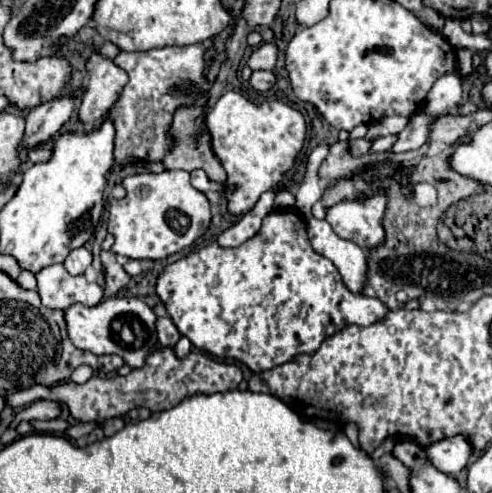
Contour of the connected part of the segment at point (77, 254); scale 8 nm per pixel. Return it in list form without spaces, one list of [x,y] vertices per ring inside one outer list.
[[[79,247],[67,255],[63,265],[71,275],[81,275],[91,265],[91,251],[85,247]]]

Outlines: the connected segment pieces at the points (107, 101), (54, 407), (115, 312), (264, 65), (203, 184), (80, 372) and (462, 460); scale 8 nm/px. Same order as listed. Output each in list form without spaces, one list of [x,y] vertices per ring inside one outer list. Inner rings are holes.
[[[91,53],[87,59],[87,73],[89,83],[79,107],[79,119],[91,125],[107,113],[115,99],[119,99],[129,77],[121,67],[117,67],[101,53]]]
[[[35,401],[25,411],[21,411],[11,427],[15,429],[21,421],[33,421],[33,419],[55,419],[61,415],[61,405],[57,401]]]
[[[107,297],[95,307],[75,303],[63,313],[69,339],[83,351],[91,351],[95,355],[115,353],[131,367],[141,367],[145,357],[159,347],[155,335],[155,313],[137,297]]]
[[[261,43],[253,49],[253,53],[247,59],[247,67],[255,69],[275,69],[277,63],[277,47],[273,43]]]
[[[203,169],[191,171],[191,185],[199,191],[221,191],[221,183],[215,183],[215,181],[207,179]]]
[[[81,365],[73,371],[71,380],[77,384],[83,384],[87,382],[92,376],[93,369],[88,365]]]
[[[453,435],[427,447],[429,461],[447,475],[457,475],[469,461],[473,447],[465,435]]]

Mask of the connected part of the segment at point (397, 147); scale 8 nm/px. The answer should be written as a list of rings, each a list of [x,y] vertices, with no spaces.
[[[423,111],[421,113],[415,113],[411,117],[411,125],[407,125],[399,135],[397,135],[397,141],[393,143],[391,151],[393,153],[401,153],[401,151],[411,151],[411,149],[417,149],[421,147],[427,137],[429,137],[429,125],[433,123],[435,119],[425,115]]]

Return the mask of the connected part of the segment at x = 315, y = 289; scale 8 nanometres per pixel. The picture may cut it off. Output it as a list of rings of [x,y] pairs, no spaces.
[[[271,211],[263,219],[259,233],[239,247],[227,249],[213,241],[179,261],[165,265],[157,275],[155,291],[175,327],[181,335],[189,337],[197,349],[221,359],[237,359],[255,373],[283,365],[299,353],[311,355],[327,337],[343,329],[343,325],[371,325],[389,311],[379,299],[361,293],[355,295],[345,287],[335,265],[311,249],[305,221],[293,211]]]

